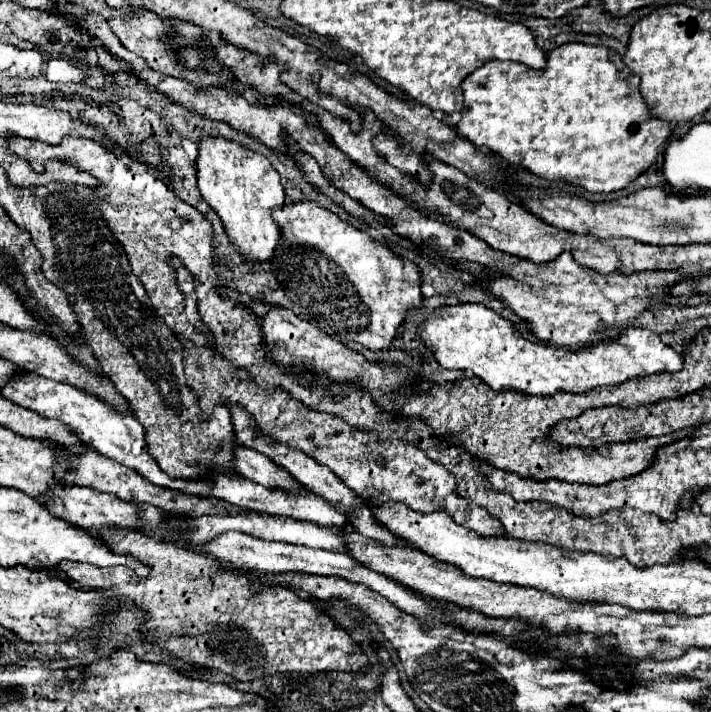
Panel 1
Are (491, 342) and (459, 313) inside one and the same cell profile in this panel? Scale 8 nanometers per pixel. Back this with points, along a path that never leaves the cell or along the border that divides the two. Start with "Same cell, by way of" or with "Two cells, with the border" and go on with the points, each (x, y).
Same cell, by way of (483, 342), (464, 336)

